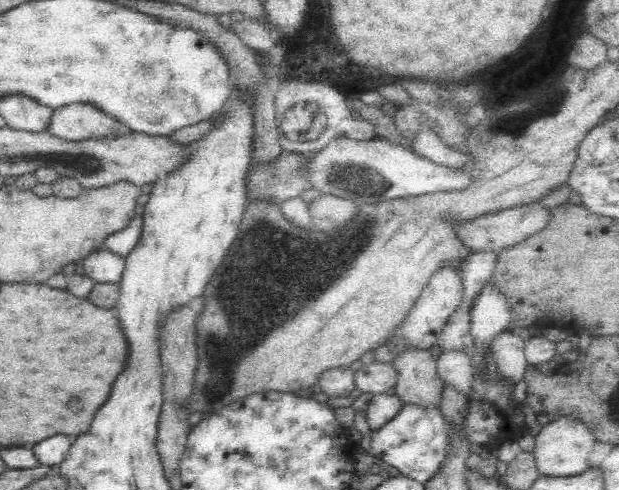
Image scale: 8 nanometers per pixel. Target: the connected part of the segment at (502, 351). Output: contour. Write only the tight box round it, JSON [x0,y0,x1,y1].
[491,331,528,386]

